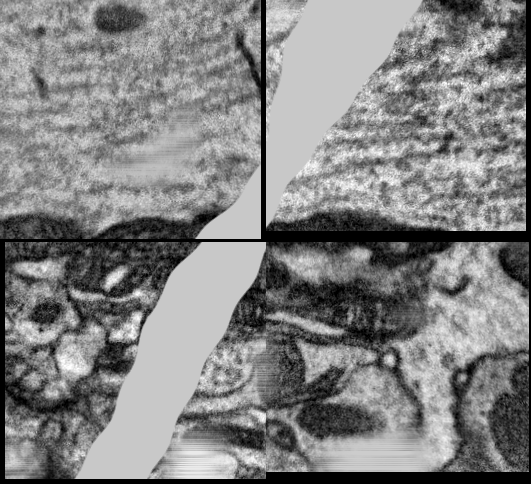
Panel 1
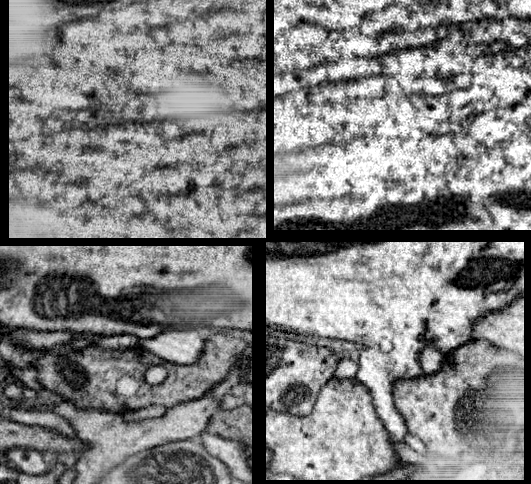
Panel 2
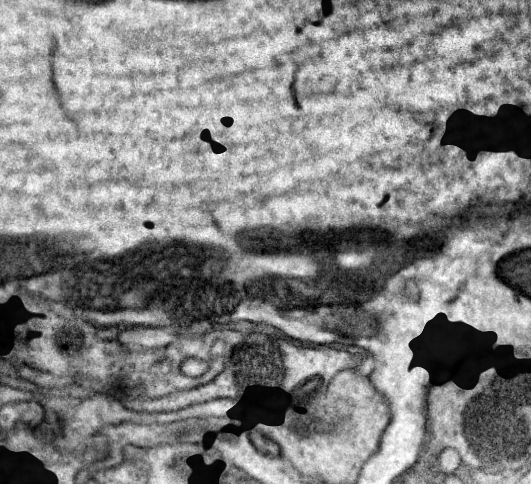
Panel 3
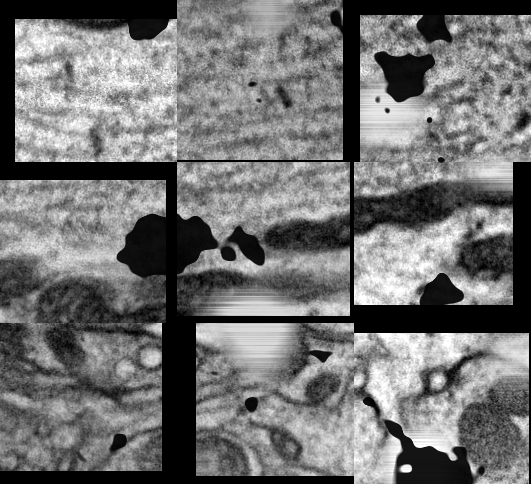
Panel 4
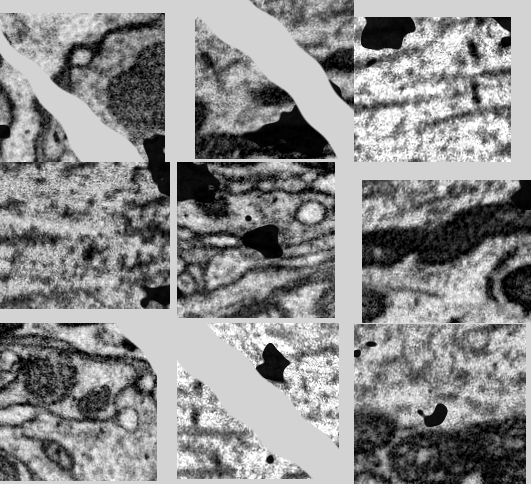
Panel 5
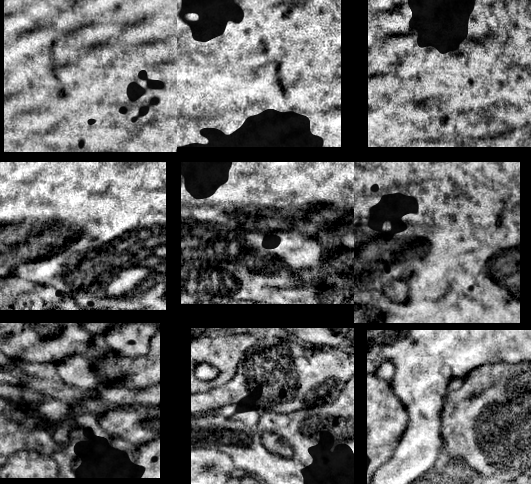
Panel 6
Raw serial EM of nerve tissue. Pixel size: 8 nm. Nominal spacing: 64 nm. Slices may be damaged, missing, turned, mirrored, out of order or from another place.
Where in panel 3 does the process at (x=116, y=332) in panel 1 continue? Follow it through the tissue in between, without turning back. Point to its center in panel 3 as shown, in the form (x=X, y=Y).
(x=136, y=338)

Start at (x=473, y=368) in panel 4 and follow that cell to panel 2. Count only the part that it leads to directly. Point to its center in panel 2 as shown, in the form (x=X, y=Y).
(x=471, y=411)

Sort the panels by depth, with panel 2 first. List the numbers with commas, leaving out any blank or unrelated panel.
2, 4, 5, 3, 6, 1

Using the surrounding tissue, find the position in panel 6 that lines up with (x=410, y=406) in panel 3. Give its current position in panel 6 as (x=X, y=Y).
(x=423, y=413)

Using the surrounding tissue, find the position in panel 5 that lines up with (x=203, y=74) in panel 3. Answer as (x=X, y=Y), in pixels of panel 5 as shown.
(x=377, y=73)

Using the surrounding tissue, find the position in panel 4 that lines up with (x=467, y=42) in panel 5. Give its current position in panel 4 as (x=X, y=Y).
(x=275, y=48)

